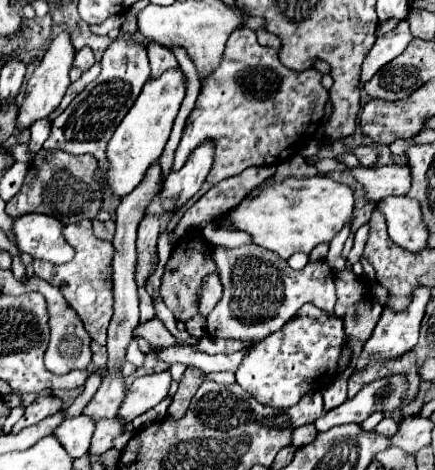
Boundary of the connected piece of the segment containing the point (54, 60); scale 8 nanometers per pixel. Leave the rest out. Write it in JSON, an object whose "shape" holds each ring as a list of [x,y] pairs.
{"shape":[[[62,31],[58,37],[52,39],[48,51],[44,53],[40,65],[36,67],[34,75],[30,77],[28,81],[28,89],[26,89],[26,99],[20,107],[20,113],[18,113],[18,127],[20,129],[26,129],[30,127],[36,119],[42,119],[42,117],[48,117],[62,101],[68,85],[70,85],[70,79],[68,79],[68,73],[74,65],[74,55],[76,55],[76,49],[72,45],[72,39],[68,35],[68,31]]]}

